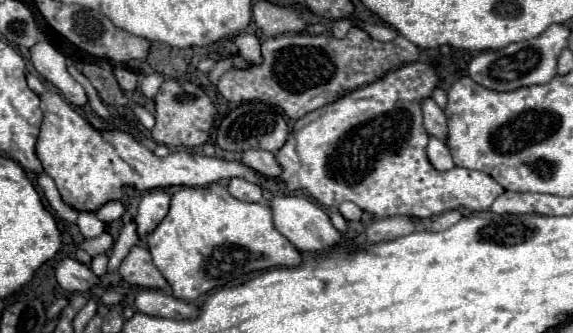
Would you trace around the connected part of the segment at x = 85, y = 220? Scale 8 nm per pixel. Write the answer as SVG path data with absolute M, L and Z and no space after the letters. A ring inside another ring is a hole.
M79 212L79 220L77 226L81 230L81 234L89 240L95 238L105 231L105 224L93 214L93 212Z

